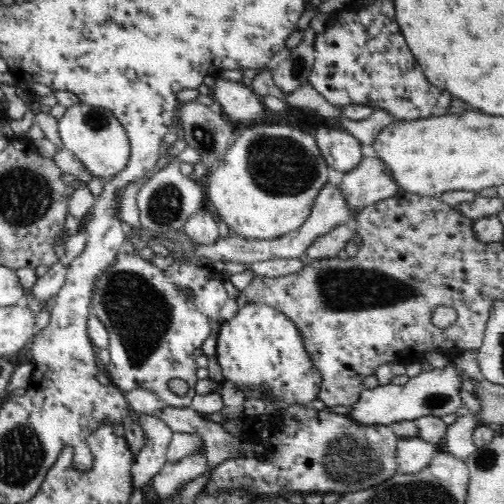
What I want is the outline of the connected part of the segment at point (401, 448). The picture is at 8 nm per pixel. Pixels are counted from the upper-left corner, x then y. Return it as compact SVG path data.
M418 436L397 439L396 458L398 473L417 473L426 468L438 451L438 447L430 445L426 439Z

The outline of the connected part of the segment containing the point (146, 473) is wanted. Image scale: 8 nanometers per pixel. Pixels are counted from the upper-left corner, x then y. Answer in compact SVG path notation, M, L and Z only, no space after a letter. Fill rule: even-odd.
M139 413L136 419L144 431L144 446L132 462L132 488L148 484L166 464L165 452L172 440L172 429L158 417Z

